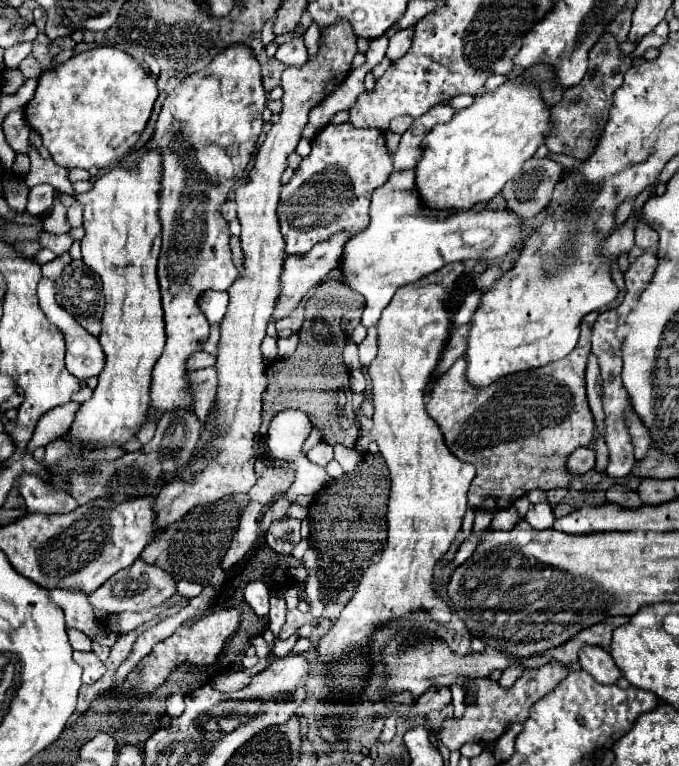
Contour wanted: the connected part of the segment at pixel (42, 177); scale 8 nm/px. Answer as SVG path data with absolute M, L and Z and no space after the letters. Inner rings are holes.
M31 148L29 152L29 158L31 158L31 172L27 174L25 178L25 184L29 188L37 186L37 184L51 184L55 190L61 190L65 194L71 194L73 196L73 188L71 188L71 182L69 182L69 170L55 164L53 160L43 160L35 148Z

